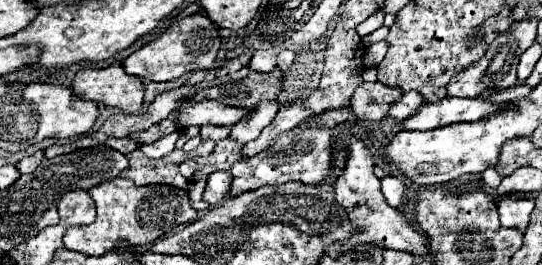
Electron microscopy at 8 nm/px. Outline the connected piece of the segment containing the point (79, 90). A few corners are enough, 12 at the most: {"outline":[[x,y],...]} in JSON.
{"outline":[[120,63],[82,67],[80,99],[140,113],[144,85]]}

